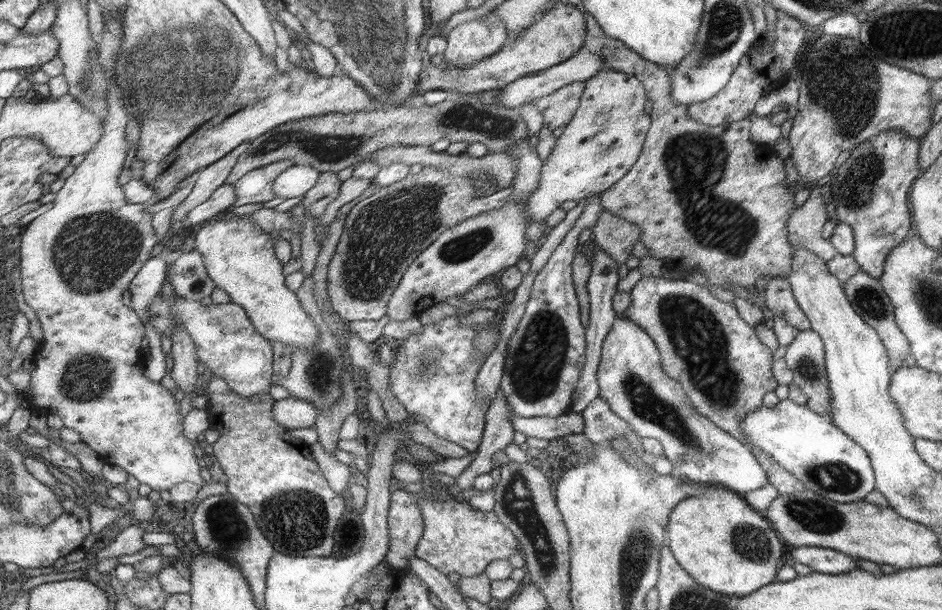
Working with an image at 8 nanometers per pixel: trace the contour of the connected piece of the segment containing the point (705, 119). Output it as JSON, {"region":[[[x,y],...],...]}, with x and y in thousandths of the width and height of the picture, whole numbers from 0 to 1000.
{"region":[[[830,18],[824,20],[825,36],[822,44],[822,56],[817,56],[815,49],[811,62],[807,62],[807,77],[798,79],[794,90],[790,90],[790,95],[786,98],[783,111],[779,115],[779,121],[775,126],[775,133],[771,141],[762,151],[759,157],[745,167],[736,167],[730,172],[730,187],[734,193],[739,195],[741,200],[752,207],[762,207],[762,203],[769,203],[774,200],[783,200],[789,193],[795,190],[796,184],[800,182],[800,172],[810,157],[815,157],[820,149],[823,149],[828,138],[830,138],[830,125],[834,131],[834,125],[839,121],[839,113],[845,105],[845,89],[854,69],[854,46],[847,31],[840,30],[839,25],[833,23]]]}

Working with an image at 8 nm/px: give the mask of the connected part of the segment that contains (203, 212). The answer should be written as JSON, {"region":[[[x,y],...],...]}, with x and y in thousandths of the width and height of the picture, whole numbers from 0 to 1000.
{"region":[[[238,300],[234,308],[227,313],[219,331],[211,334],[208,341],[204,343],[200,354],[196,357],[196,370],[204,370],[219,364],[231,351],[238,349],[240,344],[247,341],[252,321],[249,305],[247,302]]]}

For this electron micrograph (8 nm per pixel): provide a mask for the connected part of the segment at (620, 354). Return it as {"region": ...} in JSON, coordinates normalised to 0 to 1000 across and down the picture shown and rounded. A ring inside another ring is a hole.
{"region":[[[655,513],[651,536],[639,562],[634,628],[636,651],[645,661],[648,672],[667,693],[678,718],[699,721],[703,730],[704,744],[712,757],[715,775],[728,780],[735,787],[736,795],[764,795],[777,807],[791,810],[807,802],[815,790],[810,764],[807,764],[796,733],[738,670],[725,631],[707,611],[699,564],[683,536],[663,521],[661,513]]]}

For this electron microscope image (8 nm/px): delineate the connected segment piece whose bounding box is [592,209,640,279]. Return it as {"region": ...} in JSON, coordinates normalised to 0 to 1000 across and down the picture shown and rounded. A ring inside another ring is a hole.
{"region":[[[639,343],[630,370],[632,400],[648,418],[656,436],[656,454],[667,452],[669,443],[663,434],[671,405],[679,390],[679,374],[674,367]]]}

